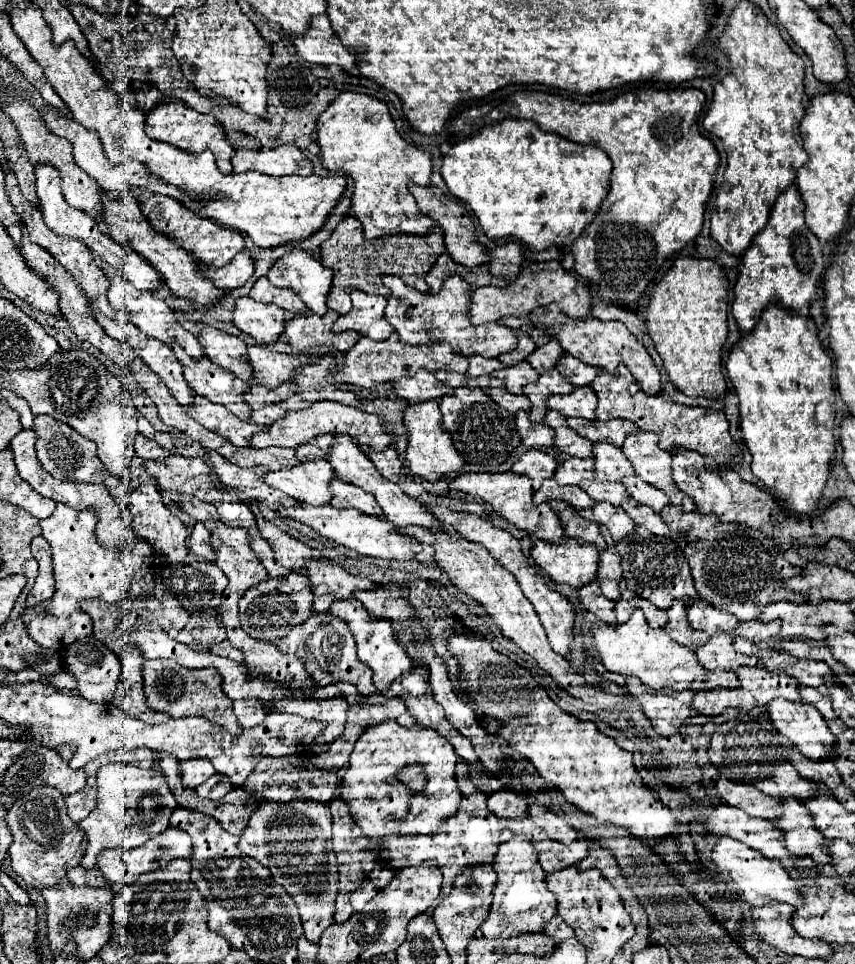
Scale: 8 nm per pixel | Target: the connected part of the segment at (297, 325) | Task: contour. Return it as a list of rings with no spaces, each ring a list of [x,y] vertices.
[[[328,309],[324,317],[308,313],[294,315],[284,325],[284,337],[296,351],[304,351],[314,345],[328,345],[338,351],[346,351],[354,345],[354,339],[350,339],[348,333],[332,333],[332,323],[338,319],[338,313],[334,309]]]

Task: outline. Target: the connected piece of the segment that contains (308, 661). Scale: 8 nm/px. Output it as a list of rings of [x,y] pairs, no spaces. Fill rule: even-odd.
[[[330,613],[312,615],[308,621],[304,621],[304,625],[298,625],[296,629],[292,629],[290,635],[280,639],[278,645],[280,645],[280,651],[292,653],[298,659],[302,659],[308,675],[320,687],[328,685],[328,683],[348,681],[348,683],[356,685],[356,689],[360,693],[364,693],[364,697],[368,697],[368,693],[376,691],[376,687],[372,685],[372,669],[368,669],[368,665],[364,665],[356,657],[356,641],[354,641],[352,633],[348,633],[348,625],[344,625],[344,621],[340,621],[338,617],[334,617]]]

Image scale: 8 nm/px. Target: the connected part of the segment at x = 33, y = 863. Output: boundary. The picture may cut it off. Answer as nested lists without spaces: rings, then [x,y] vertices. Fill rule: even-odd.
[[[36,787],[28,795],[20,797],[6,815],[8,829],[12,831],[12,845],[8,849],[12,871],[26,881],[26,885],[44,889],[56,885],[70,867],[76,867],[84,855],[84,831],[68,817],[64,795],[52,787]]]

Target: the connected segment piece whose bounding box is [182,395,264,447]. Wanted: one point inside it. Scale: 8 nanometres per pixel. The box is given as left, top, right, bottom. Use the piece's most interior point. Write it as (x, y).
(215, 417)

